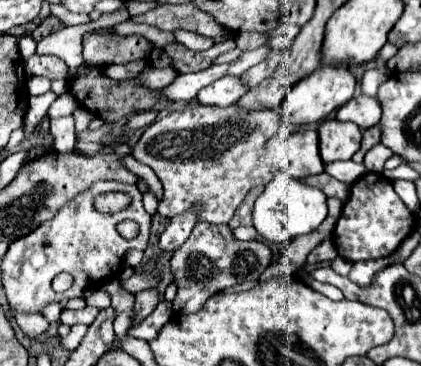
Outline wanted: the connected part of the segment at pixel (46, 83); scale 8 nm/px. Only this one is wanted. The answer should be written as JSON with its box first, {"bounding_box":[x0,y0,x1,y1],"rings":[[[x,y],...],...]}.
{"bounding_box":[28,76,50,96],"rings":[[[34,76],[32,80],[28,80],[28,94],[30,96],[40,96],[40,94],[44,94],[48,90],[50,90],[50,80],[48,78]]]}

